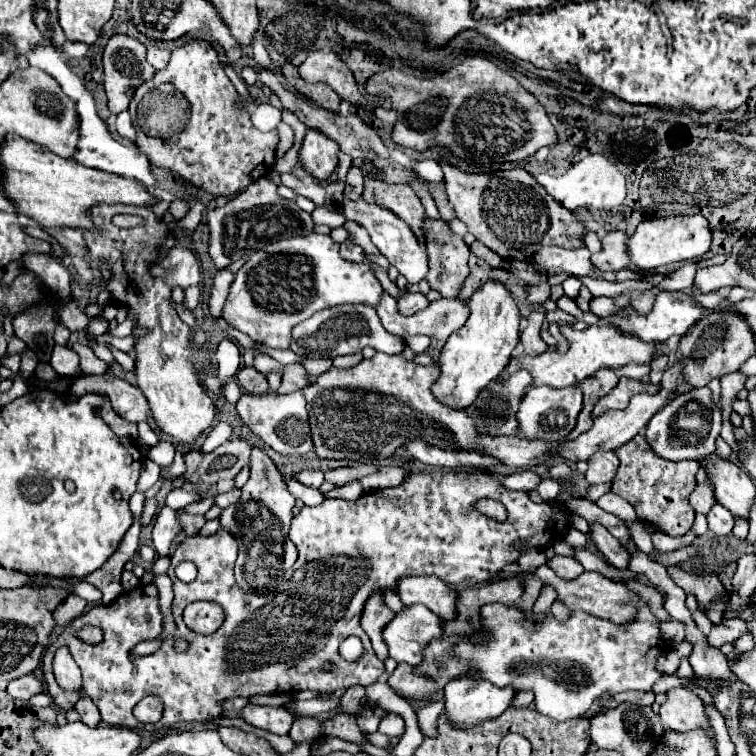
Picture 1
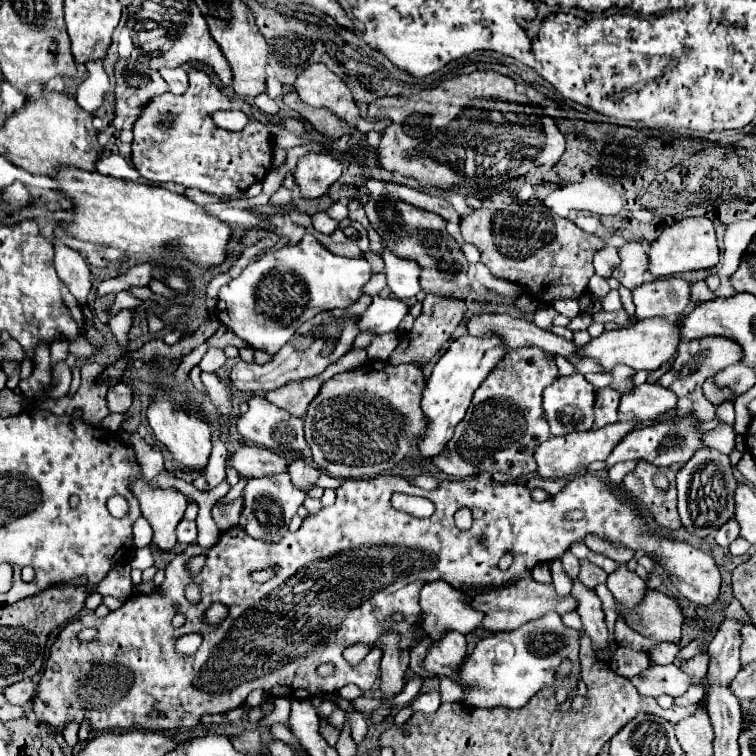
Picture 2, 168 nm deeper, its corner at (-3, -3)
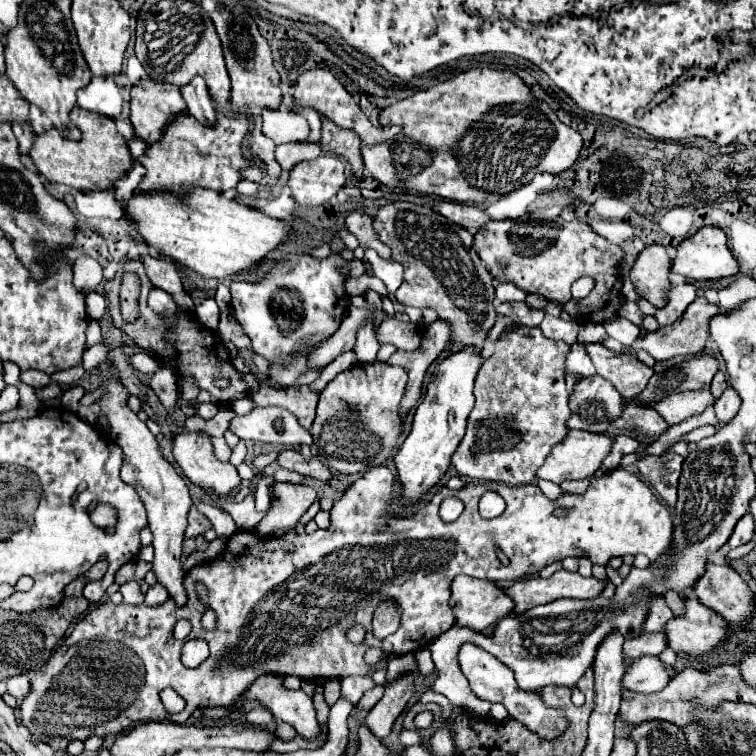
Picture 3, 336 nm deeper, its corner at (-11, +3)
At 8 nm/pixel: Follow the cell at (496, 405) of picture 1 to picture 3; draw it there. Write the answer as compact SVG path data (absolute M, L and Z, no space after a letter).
M514 327L498 337L494 353L482 363L474 383L474 409L468 429L452 455L452 465L464 477L506 485L528 485L546 455L558 445L570 419L564 383L564 359L570 345L542 335L538 327Z

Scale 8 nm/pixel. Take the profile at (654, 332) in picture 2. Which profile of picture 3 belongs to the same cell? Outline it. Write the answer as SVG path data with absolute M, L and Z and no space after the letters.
M698 297L696 301L692 301L688 305L688 309L684 311L684 317L680 317L680 321L676 321L676 325L668 325L668 327L658 329L656 333L646 333L644 337L638 337L632 345L632 349L634 351L646 349L656 361L666 361L666 359L678 357L678 355L698 355L698 353L706 351L706 341L710 337L708 323L718 313L726 313L726 309L706 301L706 297Z

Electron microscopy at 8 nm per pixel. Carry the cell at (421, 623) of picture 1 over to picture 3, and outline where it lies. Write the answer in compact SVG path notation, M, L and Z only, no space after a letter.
M464 643L460 647L460 655L458 655L458 661L460 661L460 669L464 673L464 677L468 679L474 695L478 699L484 699L484 701L490 701L490 703L502 703L508 711L510 717L514 717L516 721L520 721L524 727L528 727L532 733L536 733L538 737L546 739L546 741L552 741L556 737L560 737L566 727L568 727L568 719L558 711L558 709L552 709L548 707L540 693L538 691L522 691L512 675L512 671L502 665L496 657L492 657L490 653L486 653L484 649L472 645L472 643Z

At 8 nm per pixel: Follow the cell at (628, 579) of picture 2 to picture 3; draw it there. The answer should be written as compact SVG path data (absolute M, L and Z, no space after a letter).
M654 597L650 601L650 613L644 623L646 633L664 633L666 623L672 619L672 611L666 607L666 601L662 597Z

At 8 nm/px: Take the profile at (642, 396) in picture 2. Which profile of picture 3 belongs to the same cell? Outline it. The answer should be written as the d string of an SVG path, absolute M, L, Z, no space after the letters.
M710 389L702 391L686 391L686 393L676 393L666 397L664 401L656 403L654 409L670 423L676 425L688 417L700 415L708 405L712 405L716 399L712 397Z

